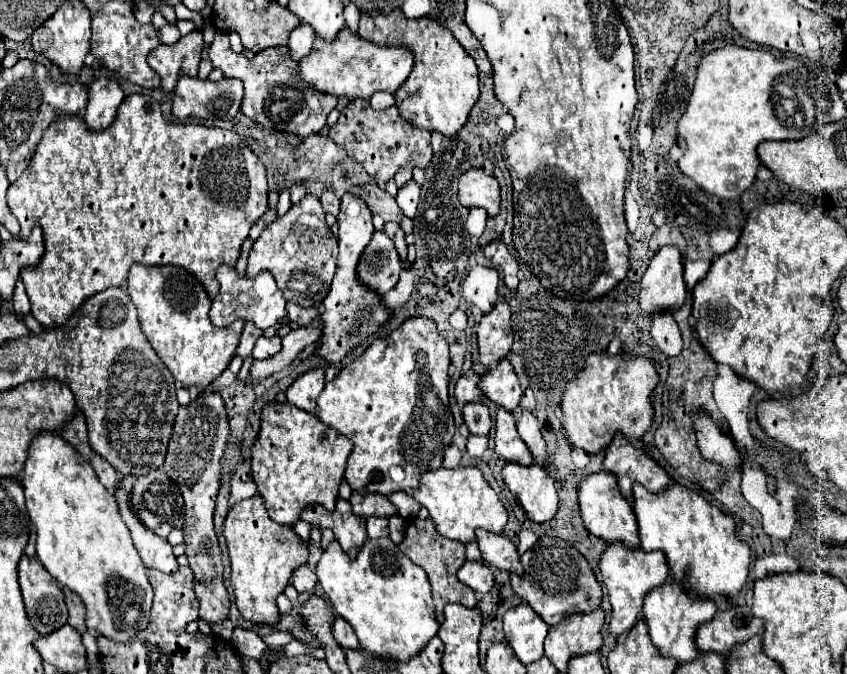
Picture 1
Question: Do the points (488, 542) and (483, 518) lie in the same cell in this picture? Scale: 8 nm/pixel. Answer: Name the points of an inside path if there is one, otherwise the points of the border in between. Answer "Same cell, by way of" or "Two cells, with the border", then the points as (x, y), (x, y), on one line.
Two cells, with the border (475, 541), (477, 529), (484, 529), (485, 531), (490, 531), (496, 534), (504, 533)

